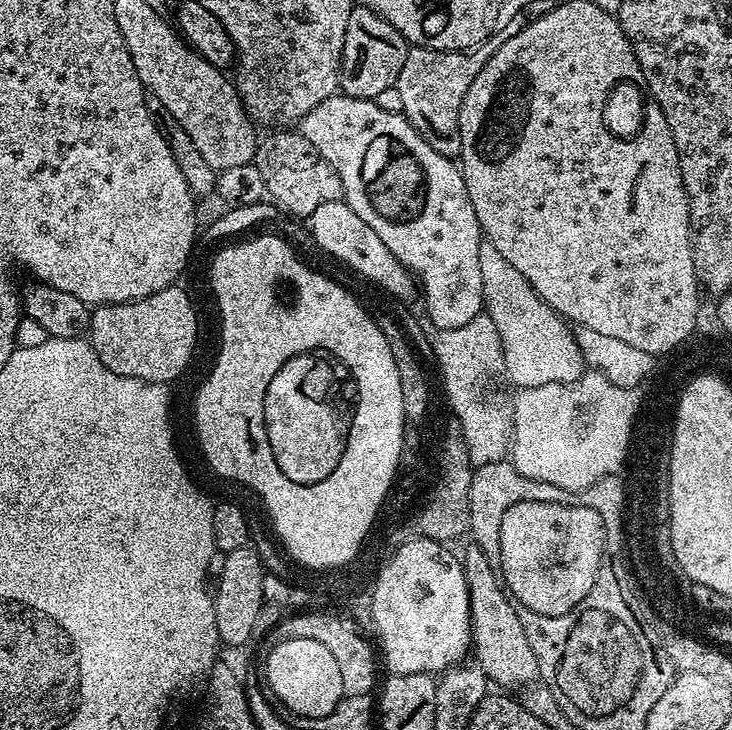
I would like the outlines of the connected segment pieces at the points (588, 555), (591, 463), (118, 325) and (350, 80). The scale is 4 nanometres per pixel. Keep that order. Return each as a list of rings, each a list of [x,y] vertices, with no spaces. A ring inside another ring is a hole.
[[[539,498],[520,501],[506,510],[502,518],[502,526],[497,532],[499,536],[500,554],[498,566],[500,574],[511,597],[525,610],[544,616],[558,617],[573,609],[588,594],[596,580],[599,564],[605,546],[607,521],[594,506],[570,506],[560,501],[542,501]],[[548,512],[556,512],[556,528],[564,528],[564,552],[552,554],[548,558]]]
[[[588,370],[575,384],[547,384],[537,388],[526,388],[515,394],[517,395],[516,409],[512,408],[510,412],[511,423],[514,425],[511,429],[510,463],[519,476],[530,478],[540,486],[549,484],[550,487],[561,488],[564,492],[580,492],[583,488],[591,489],[601,483],[608,478],[604,476],[610,475],[611,472],[612,474],[619,473],[620,457],[624,456],[624,441],[628,440],[628,426],[630,423],[637,423],[637,420],[632,417],[634,394],[630,388],[619,388],[613,382],[608,381],[603,373],[597,370]]]
[[[180,286],[163,288],[158,290],[158,294],[150,294],[141,300],[131,300],[128,304],[101,304],[90,316],[90,343],[101,362],[110,370],[114,370],[114,374],[122,374],[139,380],[148,380],[151,384],[168,384],[173,382],[172,380],[178,379],[183,374],[184,367],[192,360],[192,350],[196,346],[196,308],[192,305],[191,298],[180,289]]]
[[[355,5],[346,24],[340,59],[341,93],[363,100],[375,99],[385,88],[395,86],[402,65],[408,57],[409,44],[394,26],[368,7]]]

